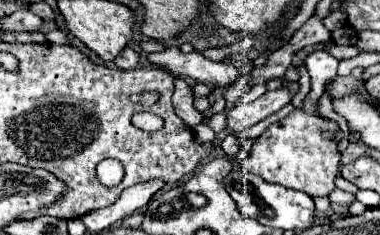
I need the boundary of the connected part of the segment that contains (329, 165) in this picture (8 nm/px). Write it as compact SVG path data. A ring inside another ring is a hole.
M313 52L307 56L305 60L307 64L307 70L311 74L311 90L307 94L307 98L303 100L303 108L295 108L287 118L271 124L255 142L255 146L251 148L249 152L249 158L247 158L247 172L251 174L257 174L261 178L265 178L267 182L273 182L273 184L281 184L285 188L293 188L293 190L301 190L301 192L307 192L309 196L329 196L333 190L335 190L335 176L339 174L339 158L341 158L341 152L339 152L339 140L337 140L337 134L341 132L339 124L335 120L329 120L329 118L323 118L323 116L317 116L315 110L317 110L317 100L323 96L325 92L325 84L327 80L335 78L337 74L337 64L339 60L333 58L329 52Z

